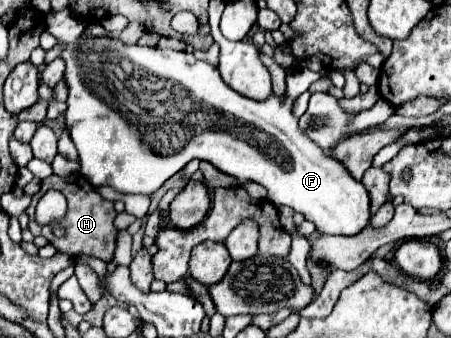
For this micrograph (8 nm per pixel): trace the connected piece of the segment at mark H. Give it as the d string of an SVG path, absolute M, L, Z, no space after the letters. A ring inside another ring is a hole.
M56 174L48 176L42 180L40 184L40 190L32 196L32 202L30 206L26 208L26 214L30 218L30 232L34 236L46 236L48 242L62 254L68 254L68 256L82 256L82 254L88 254L88 256L96 256L96 258L102 258L104 262L110 262L112 260L112 254L114 254L114 246L116 246L116 226L114 226L114 218L116 218L116 210L114 210L114 202L110 200L104 200L94 188L92 184L80 174L70 174L66 178L60 178ZM44 190L60 190L66 200L68 200L68 212L64 216L64 220L58 222L58 226L64 230L62 236L56 236L52 234L52 226L40 226L34 222L34 204L38 202L38 198L44 194Z

